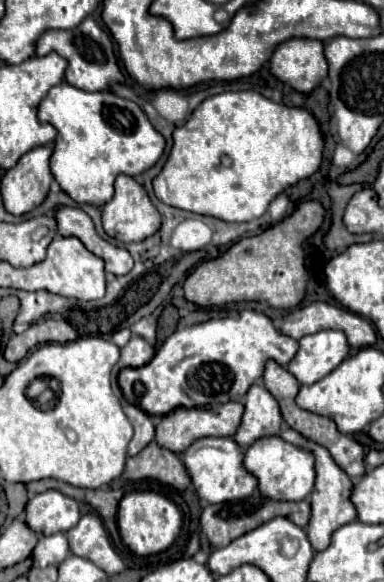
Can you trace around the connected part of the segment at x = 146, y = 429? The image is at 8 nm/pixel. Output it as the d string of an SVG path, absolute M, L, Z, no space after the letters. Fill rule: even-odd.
M117 383L113 385L113 391L115 391L115 395L119 397L125 415L129 417L129 421L131 421L131 425L133 425L133 429L135 429L135 435L133 435L133 439L131 439L131 443L129 443L129 449L127 449L127 453L133 457L133 455L137 455L143 447L147 447L147 443L155 437L155 427L153 427L153 423L151 423L151 419L149 419L149 415L147 415L145 411L141 411L135 403L129 403L129 401L123 397L123 393L117 389Z

